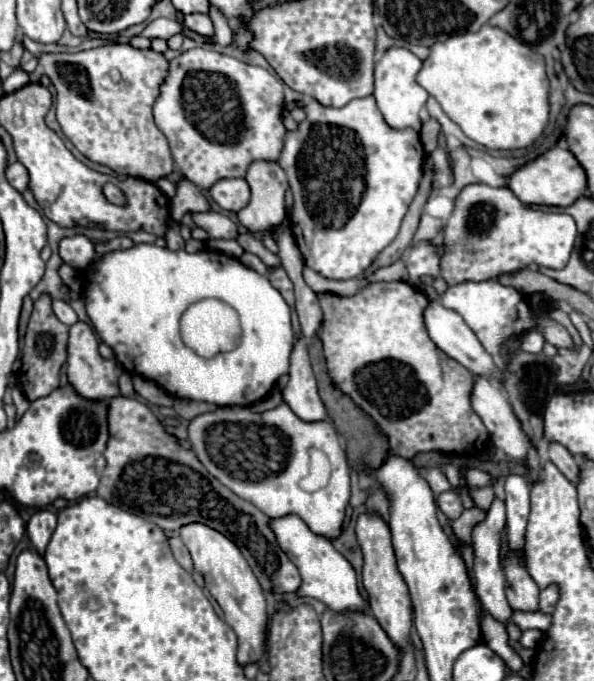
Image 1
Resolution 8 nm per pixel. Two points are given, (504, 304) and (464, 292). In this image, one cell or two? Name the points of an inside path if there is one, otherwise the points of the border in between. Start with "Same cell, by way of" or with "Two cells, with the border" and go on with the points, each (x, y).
Same cell, by way of (480, 314)

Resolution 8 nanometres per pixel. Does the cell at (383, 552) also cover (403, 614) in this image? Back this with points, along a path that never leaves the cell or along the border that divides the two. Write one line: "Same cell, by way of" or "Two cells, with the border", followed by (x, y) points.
Same cell, by way of (395, 607)

